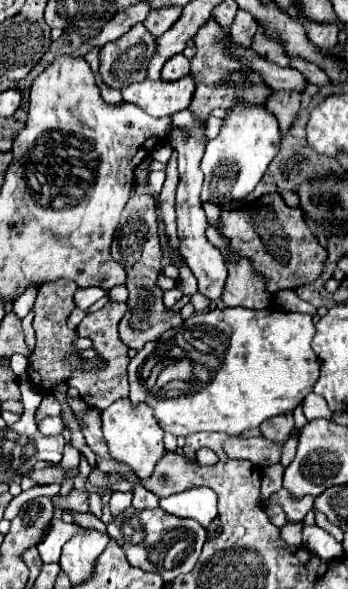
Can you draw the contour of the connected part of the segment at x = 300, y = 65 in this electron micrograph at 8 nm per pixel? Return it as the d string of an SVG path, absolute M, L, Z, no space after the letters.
M289 54L289 60L291 60L291 62L289 62L289 68L299 70L299 72L305 76L307 82L311 82L311 84L315 84L315 86L323 86L323 84L329 82L327 74L325 74L321 68L317 68L313 62L303 60L301 56L291 56L291 54Z

